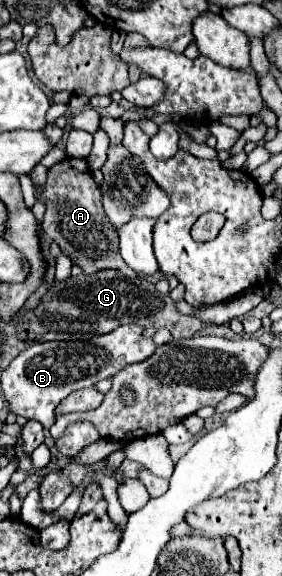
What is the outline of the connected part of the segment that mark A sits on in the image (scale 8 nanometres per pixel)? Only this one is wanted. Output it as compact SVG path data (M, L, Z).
M66 158L60 164L52 166L46 174L46 184L36 194L36 198L46 206L42 230L60 246L62 254L66 254L76 266L80 266L86 274L96 274L106 268L120 270L128 278L136 278L136 272L120 258L118 248L118 232L108 222L102 210L102 194L100 186L94 182L86 160Z

